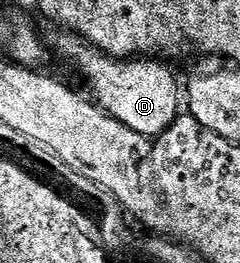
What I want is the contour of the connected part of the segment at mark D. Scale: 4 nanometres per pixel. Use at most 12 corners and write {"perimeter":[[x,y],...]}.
{"perimeter":[[68,31],[57,49],[92,98],[153,139],[179,115],[166,62],[113,58]]}

